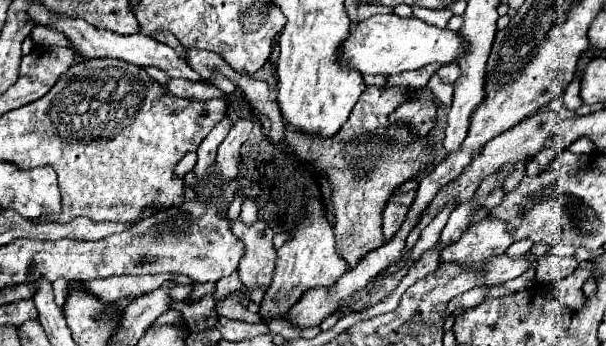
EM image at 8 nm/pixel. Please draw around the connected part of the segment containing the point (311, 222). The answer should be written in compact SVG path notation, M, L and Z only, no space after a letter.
M311 200L311 202L307 202L307 212L301 214L299 224L293 230L291 240L277 250L273 282L259 306L261 318L265 322L287 318L287 312L297 304L297 300L307 290L317 288L317 286L333 288L335 280L339 280L339 276L343 276L343 272L347 272L347 264L335 250L333 226L327 222L323 204L319 200Z

